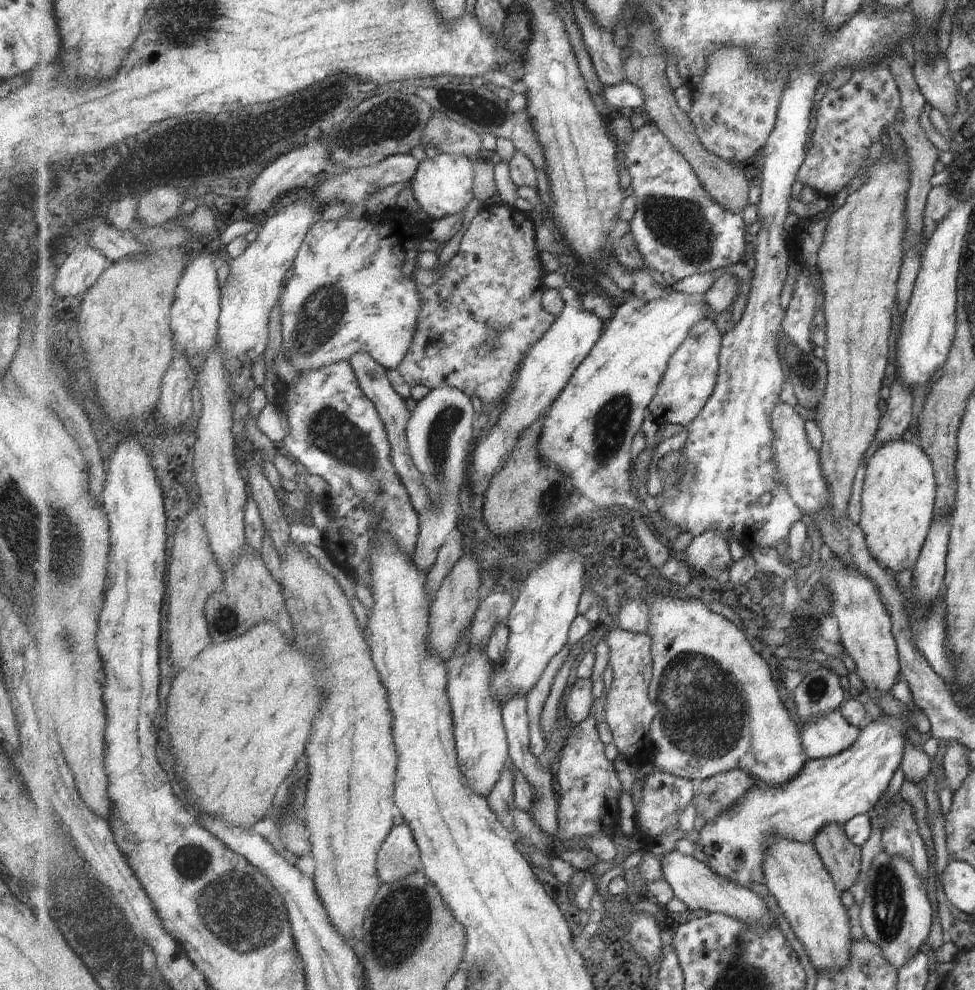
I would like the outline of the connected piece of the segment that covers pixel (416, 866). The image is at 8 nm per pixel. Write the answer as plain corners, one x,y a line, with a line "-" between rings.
404,822
395,826
378,854
376,867
382,884
391,885
421,871
421,855
411,827

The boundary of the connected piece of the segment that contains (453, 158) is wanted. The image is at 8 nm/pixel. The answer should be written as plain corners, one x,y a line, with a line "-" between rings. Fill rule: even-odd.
441,153
435,158
427,158
420,163
416,176
411,180
414,198
419,202
421,210
434,220
461,213
476,198
474,194
475,167
465,155

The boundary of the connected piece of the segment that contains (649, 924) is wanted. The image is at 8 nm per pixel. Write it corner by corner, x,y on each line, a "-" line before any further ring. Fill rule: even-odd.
633,914
629,929
628,941
631,946
650,967
654,968
654,964
661,960
664,949
657,920
651,914

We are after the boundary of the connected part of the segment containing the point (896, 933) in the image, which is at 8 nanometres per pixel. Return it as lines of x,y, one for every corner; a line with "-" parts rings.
881,849
874,856
866,874
865,894
858,921
863,936
877,945
887,962
897,971
925,948
931,909
925,886
909,862
890,857

